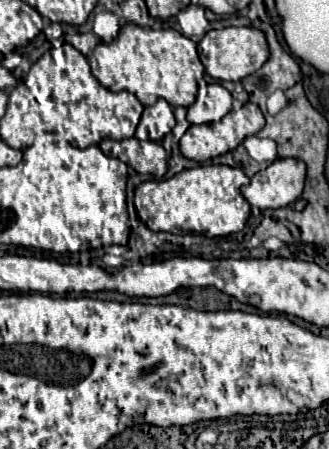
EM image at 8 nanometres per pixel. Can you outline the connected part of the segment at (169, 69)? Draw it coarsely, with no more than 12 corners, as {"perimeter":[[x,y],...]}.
{"perimeter":[[124,24],[88,62],[112,92],[188,108],[205,68],[172,28]]}

